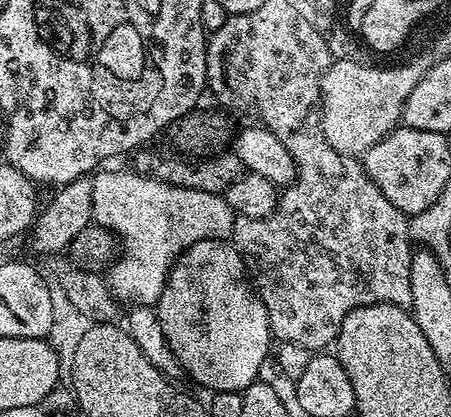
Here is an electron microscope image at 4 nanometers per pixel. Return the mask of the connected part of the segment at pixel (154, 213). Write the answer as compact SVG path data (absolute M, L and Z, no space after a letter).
M101 169L92 176L93 192L91 193L91 201L93 202L93 223L105 227L111 234L119 240L119 257L113 259L111 266L108 268L107 282L109 291L116 299L118 304L132 305L135 307L153 307L157 300L161 298L161 293L165 288L165 283L169 280L169 269L177 262L178 257L191 245L195 245L204 239L228 240L233 234L234 213L231 205L227 205L224 195L216 195L215 193L203 193L195 189L183 189L176 187L170 183L162 183L159 179L151 179L148 175L138 175L132 169L126 171L105 171Z

